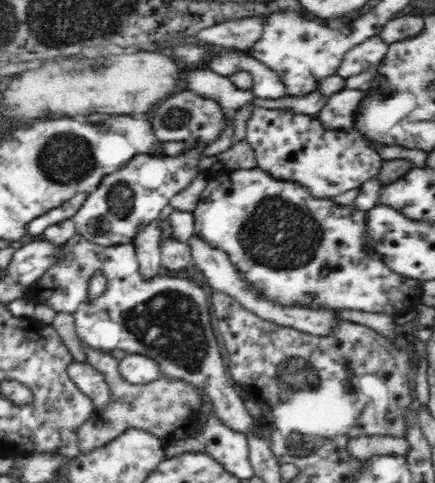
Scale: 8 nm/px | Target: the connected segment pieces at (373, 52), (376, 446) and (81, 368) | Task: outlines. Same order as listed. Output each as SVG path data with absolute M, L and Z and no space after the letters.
M368 38L354 48L350 48L343 56L340 66L337 68L337 76L348 79L350 76L364 72L370 64L377 64L384 58L389 45L381 38Z
M356 436L348 440L346 449L352 453L352 457L364 461L367 457L380 453L402 453L407 457L410 445L403 437Z
M87 361L70 364L69 376L81 391L90 397L95 408L106 408L112 402L112 392L105 377Z

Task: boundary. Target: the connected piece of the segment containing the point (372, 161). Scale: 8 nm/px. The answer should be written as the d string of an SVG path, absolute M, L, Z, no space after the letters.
M255 108L252 112L252 116L247 121L246 125L246 138L245 140L250 144L253 149L257 166L260 167L266 174L270 175L271 178L278 180L289 180L292 183L298 183L299 186L305 188L309 194L316 199L330 199L334 196L338 196L347 190L360 187L362 183L368 179L375 178L380 172L380 168L383 166L383 160L380 158L376 149L371 147L372 143L379 143L371 140L366 133L362 133L356 126L351 129L330 129L326 127L317 116L306 116L306 114L295 114L287 110L266 110L266 108Z

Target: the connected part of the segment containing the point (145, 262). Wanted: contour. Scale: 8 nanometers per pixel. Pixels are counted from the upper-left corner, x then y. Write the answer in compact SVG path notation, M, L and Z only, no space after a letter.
M157 221L141 227L138 236L131 242L136 245L138 272L144 279L151 279L160 274L162 268L160 236L162 236L162 229Z

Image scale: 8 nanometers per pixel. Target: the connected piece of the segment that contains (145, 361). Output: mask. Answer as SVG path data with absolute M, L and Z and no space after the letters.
M146 353L127 354L118 365L120 377L130 384L148 384L161 376L161 364Z

